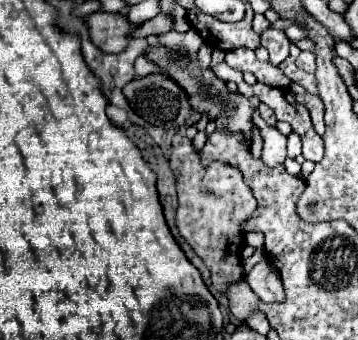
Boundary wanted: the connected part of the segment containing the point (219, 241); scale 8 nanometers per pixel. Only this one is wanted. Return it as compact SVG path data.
M183 138L173 142L169 162L175 174L179 196L179 206L175 210L177 230L209 268L213 286L219 292L225 292L231 282L241 278L241 224L253 214L257 202L253 200L249 186L241 180L241 174L235 168L229 168L229 164L211 164L209 168L201 168L199 152L195 152L191 142Z

